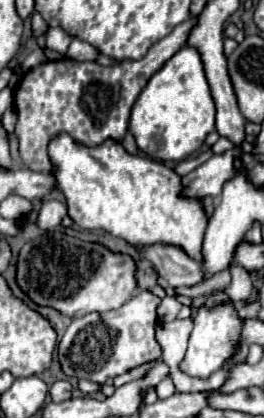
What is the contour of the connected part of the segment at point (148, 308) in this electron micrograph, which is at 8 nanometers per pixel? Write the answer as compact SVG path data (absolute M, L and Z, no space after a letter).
M141 290L141 294L133 296L117 310L75 318L59 342L59 362L63 372L73 378L103 384L107 378L115 378L143 364L161 360L163 354L155 336L159 304L159 296L151 294L149 290Z

